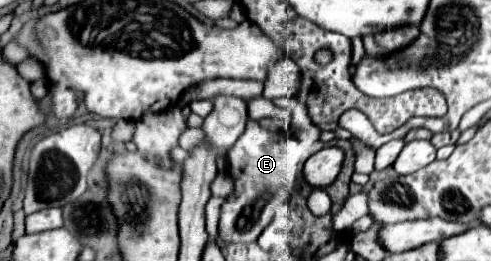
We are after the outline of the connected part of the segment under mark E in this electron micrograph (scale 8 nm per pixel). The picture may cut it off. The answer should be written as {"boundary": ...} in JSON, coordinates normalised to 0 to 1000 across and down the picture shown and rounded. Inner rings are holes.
{"boundary":[[[507,464],[503,494],[487,525],[487,548],[466,579],[466,663],[479,693],[479,732],[458,762],[446,839],[446,908],[458,931],[515,931],[532,885],[552,854],[556,808],[572,762],[589,770],[601,693],[605,640],[629,594],[637,563],[613,563],[609,517],[548,510],[523,464]],[[625,571],[625,579],[621,579]]]}

